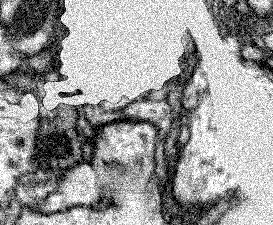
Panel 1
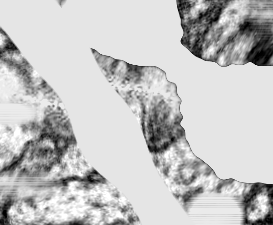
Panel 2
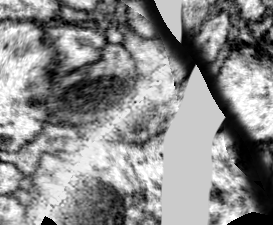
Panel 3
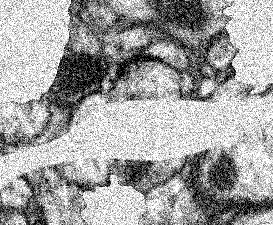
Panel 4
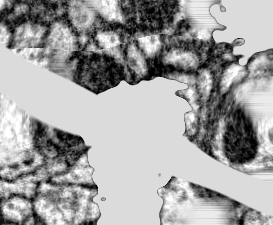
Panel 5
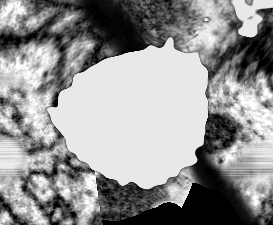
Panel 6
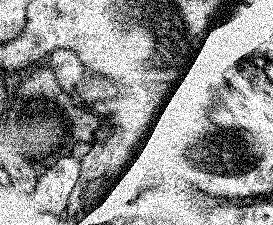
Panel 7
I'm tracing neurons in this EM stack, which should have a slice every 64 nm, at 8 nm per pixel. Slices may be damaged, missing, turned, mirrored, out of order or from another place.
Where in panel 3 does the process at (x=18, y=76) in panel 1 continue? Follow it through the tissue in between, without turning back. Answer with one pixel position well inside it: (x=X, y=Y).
(x=80, y=42)

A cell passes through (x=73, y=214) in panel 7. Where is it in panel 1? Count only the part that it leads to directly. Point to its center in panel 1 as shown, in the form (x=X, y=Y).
(x=126, y=157)

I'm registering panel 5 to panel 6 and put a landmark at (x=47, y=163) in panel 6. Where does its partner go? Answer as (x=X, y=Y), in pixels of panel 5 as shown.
(x=26, y=186)

